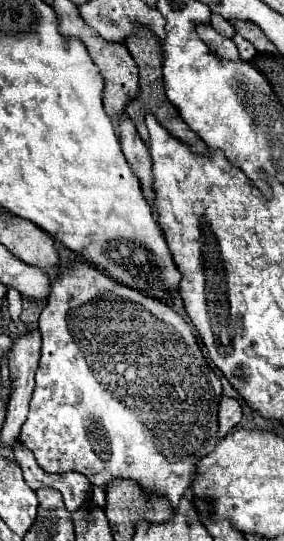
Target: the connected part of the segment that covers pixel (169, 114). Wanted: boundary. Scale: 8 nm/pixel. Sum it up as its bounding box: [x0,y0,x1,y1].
[126,28,210,156]

